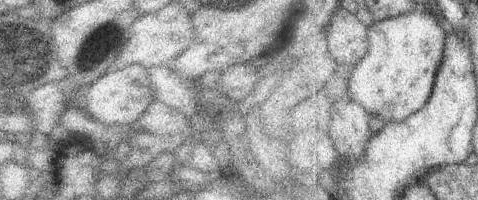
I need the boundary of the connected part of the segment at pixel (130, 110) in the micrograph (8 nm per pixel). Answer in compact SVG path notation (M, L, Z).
M131 64L121 70L107 72L91 86L85 102L87 114L90 114L95 122L100 122L103 127L118 124L131 126L139 120L139 116L143 116L147 107L153 102L153 88L149 84L145 66Z

